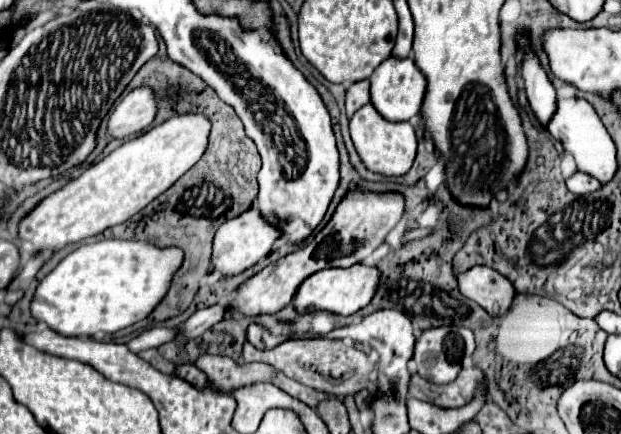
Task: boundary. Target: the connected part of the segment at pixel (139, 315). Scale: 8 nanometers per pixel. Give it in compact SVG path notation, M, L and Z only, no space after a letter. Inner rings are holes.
M101 240L65 256L37 286L31 316L63 336L113 334L151 314L183 262L179 248L153 248L135 240Z

